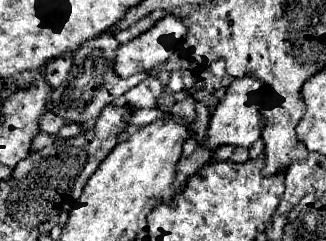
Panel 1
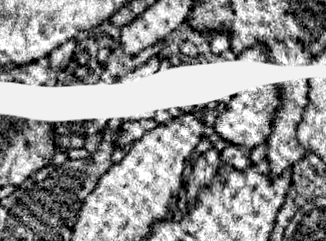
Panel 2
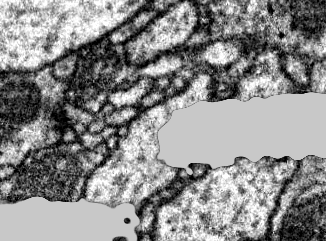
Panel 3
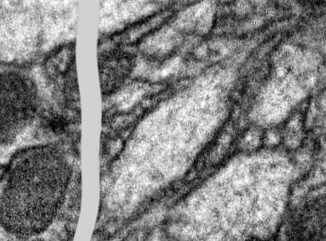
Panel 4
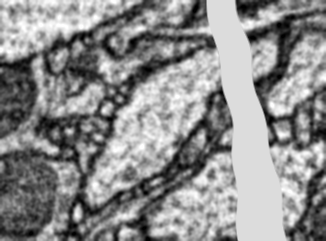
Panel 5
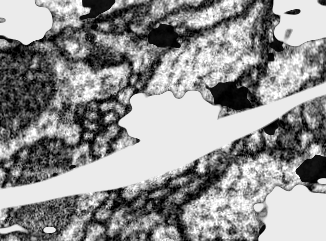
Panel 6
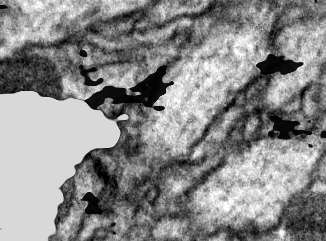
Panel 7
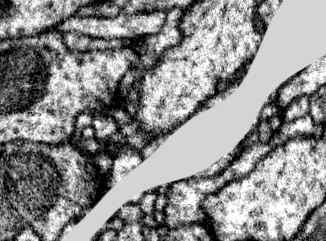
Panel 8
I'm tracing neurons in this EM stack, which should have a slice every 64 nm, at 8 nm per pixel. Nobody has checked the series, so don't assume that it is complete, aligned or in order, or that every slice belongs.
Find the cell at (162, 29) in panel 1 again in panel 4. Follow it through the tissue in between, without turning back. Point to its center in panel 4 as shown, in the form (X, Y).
(201, 17)

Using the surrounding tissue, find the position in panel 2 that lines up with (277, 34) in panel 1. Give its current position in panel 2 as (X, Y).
(277, 19)

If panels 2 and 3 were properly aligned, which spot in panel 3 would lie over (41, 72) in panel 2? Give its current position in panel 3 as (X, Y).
(41, 84)

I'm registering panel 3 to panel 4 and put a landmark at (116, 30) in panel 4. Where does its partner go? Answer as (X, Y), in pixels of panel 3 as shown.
(106, 29)

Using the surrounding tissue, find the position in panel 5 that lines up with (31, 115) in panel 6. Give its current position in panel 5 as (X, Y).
(8, 129)

